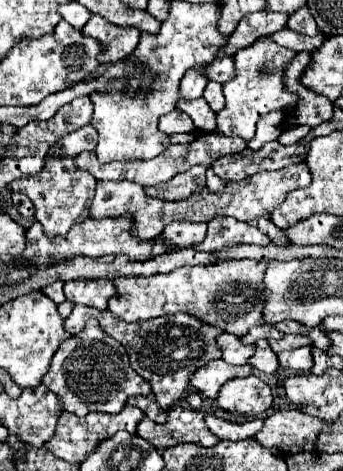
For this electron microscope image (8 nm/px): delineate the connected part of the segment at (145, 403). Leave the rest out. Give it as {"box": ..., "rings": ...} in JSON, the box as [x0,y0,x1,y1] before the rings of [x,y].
{"box":[127,393,167,423],"rings":[[[149,393],[147,397],[129,397],[129,399],[127,399],[127,405],[139,407],[139,409],[141,409],[151,421],[155,421],[155,423],[163,423],[163,421],[167,419],[167,413],[157,405],[153,393]]]}

